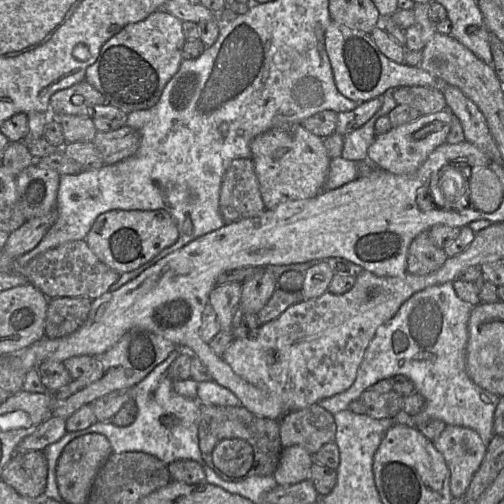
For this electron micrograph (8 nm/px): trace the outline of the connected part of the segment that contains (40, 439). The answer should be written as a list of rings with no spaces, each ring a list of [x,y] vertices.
[[[48,418],[18,444],[15,453],[44,451],[46,447],[60,440],[67,433],[65,426],[66,422],[63,418]]]

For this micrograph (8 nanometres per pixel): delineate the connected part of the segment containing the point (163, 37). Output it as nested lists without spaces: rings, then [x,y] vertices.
[[[159,9],[141,21],[126,25],[104,43],[95,62],[87,68],[84,80],[105,97],[106,104],[115,106],[127,114],[147,110],[159,101],[165,86],[179,70],[184,59],[182,47],[185,41],[182,21],[166,10]]]

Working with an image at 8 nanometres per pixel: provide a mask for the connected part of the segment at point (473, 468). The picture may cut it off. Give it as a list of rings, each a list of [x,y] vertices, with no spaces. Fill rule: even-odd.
[[[446,425],[432,443],[443,456],[450,471],[453,498],[464,497],[485,457],[487,446],[475,430],[453,425]]]

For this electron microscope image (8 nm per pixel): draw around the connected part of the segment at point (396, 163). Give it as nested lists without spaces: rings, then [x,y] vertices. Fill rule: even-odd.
[[[444,110],[422,115],[411,123],[392,127],[388,132],[375,137],[368,149],[368,160],[378,168],[397,175],[413,174],[438,146],[446,143],[452,119],[453,114]]]

